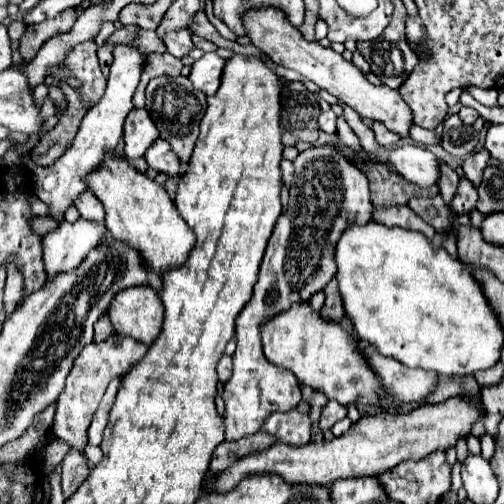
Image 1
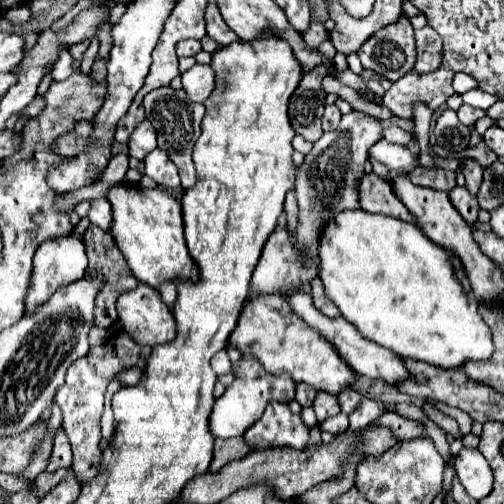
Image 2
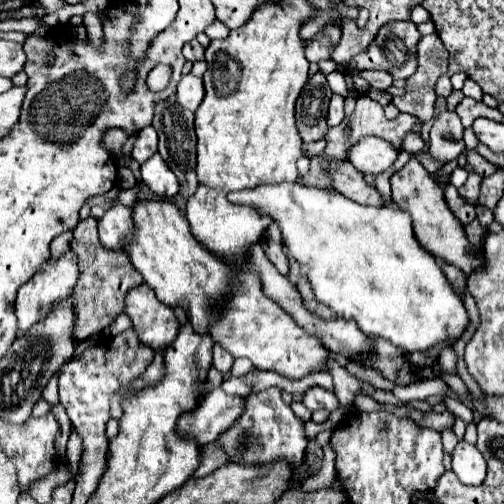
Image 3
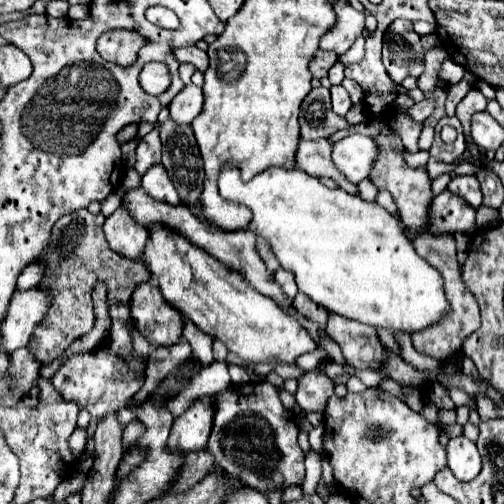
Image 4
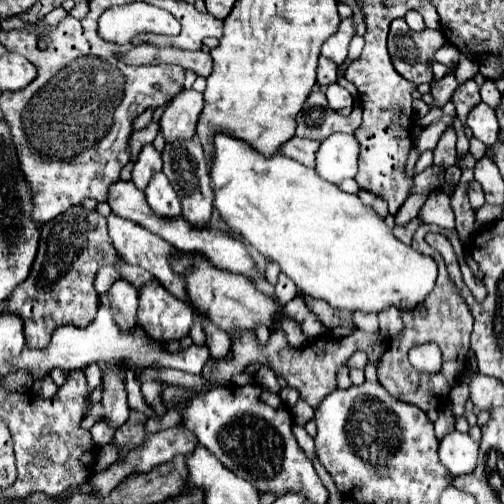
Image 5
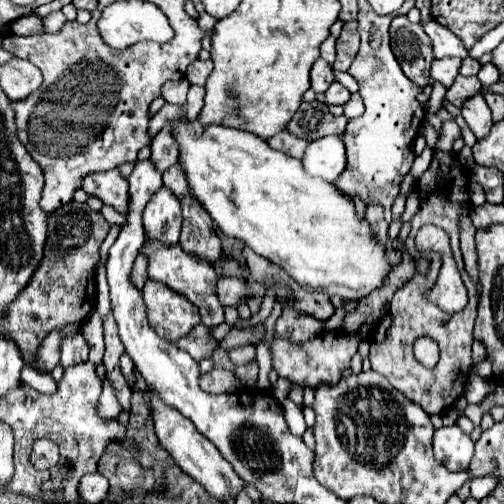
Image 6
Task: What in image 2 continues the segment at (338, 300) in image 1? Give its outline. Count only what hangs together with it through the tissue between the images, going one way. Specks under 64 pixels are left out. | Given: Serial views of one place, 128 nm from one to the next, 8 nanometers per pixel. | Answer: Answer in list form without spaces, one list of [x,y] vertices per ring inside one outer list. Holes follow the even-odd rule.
[[[316,278],[316,280],[312,280],[310,286],[312,286],[312,300],[314,300],[314,306],[316,306],[322,314],[326,314],[328,318],[338,318],[338,316],[340,316],[340,310],[326,298],[322,280]]]

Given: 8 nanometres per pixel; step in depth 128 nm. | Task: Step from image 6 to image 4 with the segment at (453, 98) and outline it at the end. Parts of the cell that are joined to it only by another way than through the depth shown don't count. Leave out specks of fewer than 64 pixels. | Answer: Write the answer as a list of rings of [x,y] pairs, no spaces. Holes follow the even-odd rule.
[[[472,88],[462,98],[462,102],[456,108],[456,116],[458,116],[458,120],[464,126],[464,134],[470,134],[470,118],[472,118],[472,114],[484,112],[486,110],[486,104],[488,104],[488,100],[482,96],[482,92],[478,88]]]

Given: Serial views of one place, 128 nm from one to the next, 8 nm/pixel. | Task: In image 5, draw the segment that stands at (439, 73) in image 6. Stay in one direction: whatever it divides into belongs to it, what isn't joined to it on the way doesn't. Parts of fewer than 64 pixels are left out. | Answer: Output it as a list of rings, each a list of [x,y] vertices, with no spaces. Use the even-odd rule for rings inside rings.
[[[444,44],[444,46],[434,54],[434,60],[450,66],[452,70],[456,70],[456,66],[458,66],[458,56],[460,56],[460,52],[456,52],[456,48],[452,48],[452,44]],[[450,72],[448,76],[444,76],[442,80],[432,82],[432,90],[430,90],[430,94],[432,94],[432,98],[434,98],[432,106],[442,108],[442,106],[450,100],[452,92],[456,90],[456,86],[458,86],[458,84],[456,84],[456,78],[454,78],[454,72]]]

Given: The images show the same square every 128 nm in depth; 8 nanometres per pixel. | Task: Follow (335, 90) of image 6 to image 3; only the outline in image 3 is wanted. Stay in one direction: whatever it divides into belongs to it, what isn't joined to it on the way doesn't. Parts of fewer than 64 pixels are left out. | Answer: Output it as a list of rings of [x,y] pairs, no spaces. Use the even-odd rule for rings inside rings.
[[[332,96],[330,106],[328,106],[328,126],[338,126],[344,118],[344,98],[342,96]]]

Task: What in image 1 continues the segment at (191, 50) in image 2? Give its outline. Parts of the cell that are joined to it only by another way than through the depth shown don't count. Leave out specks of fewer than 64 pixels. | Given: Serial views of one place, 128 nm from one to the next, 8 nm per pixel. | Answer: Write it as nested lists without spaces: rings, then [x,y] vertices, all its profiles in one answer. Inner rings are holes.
[[[176,30],[176,32],[170,32],[168,36],[164,36],[162,42],[166,44],[166,48],[172,56],[182,58],[186,52],[190,52],[194,48],[190,36],[192,36],[190,30]]]

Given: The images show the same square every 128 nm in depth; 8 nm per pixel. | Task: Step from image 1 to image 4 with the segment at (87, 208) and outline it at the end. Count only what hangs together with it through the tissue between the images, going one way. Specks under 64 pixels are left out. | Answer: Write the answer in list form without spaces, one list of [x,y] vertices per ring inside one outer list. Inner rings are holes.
[[[118,208],[112,216],[106,218],[104,236],[114,252],[132,260],[140,260],[148,238],[148,230],[140,226],[126,208]]]

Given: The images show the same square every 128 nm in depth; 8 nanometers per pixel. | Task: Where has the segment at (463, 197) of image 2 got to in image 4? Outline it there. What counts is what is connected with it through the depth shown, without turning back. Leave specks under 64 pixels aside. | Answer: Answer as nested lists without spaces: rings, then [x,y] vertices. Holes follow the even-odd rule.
[[[448,190],[434,198],[430,211],[428,231],[434,234],[468,232],[476,224],[476,210]]]

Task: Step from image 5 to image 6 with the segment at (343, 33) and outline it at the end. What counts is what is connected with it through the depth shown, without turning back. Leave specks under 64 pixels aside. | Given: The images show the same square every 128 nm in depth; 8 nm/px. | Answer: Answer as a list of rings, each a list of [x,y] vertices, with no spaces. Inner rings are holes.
[[[328,36],[328,38],[322,42],[322,46],[320,46],[320,56],[322,56],[324,60],[328,60],[330,64],[334,62],[334,58],[336,58],[336,38],[334,38],[334,36]]]

